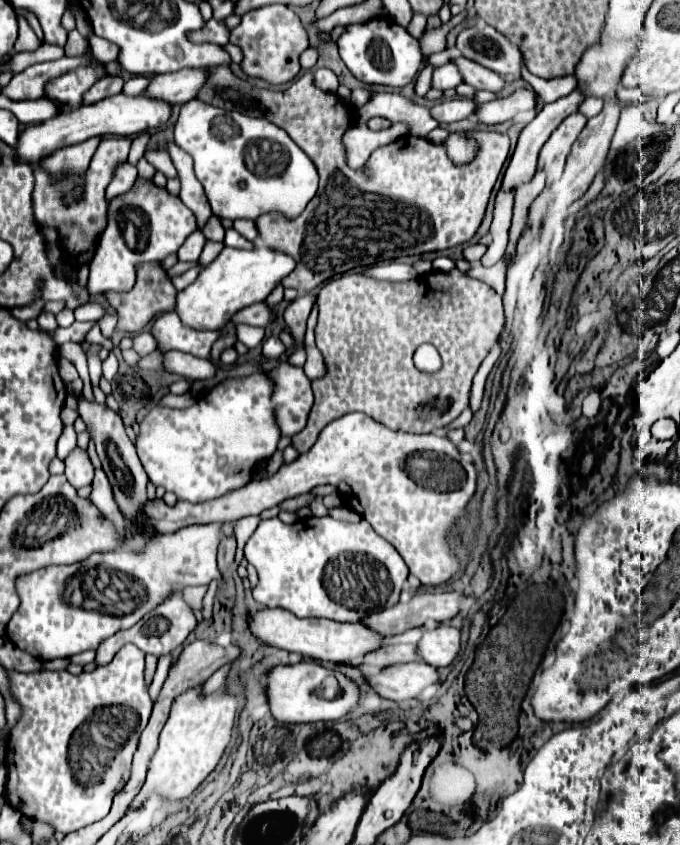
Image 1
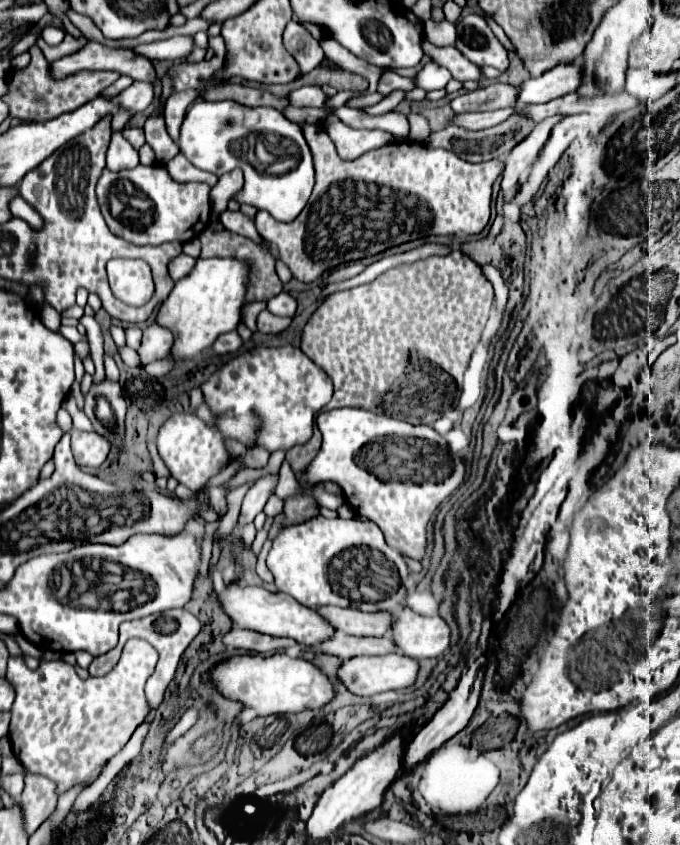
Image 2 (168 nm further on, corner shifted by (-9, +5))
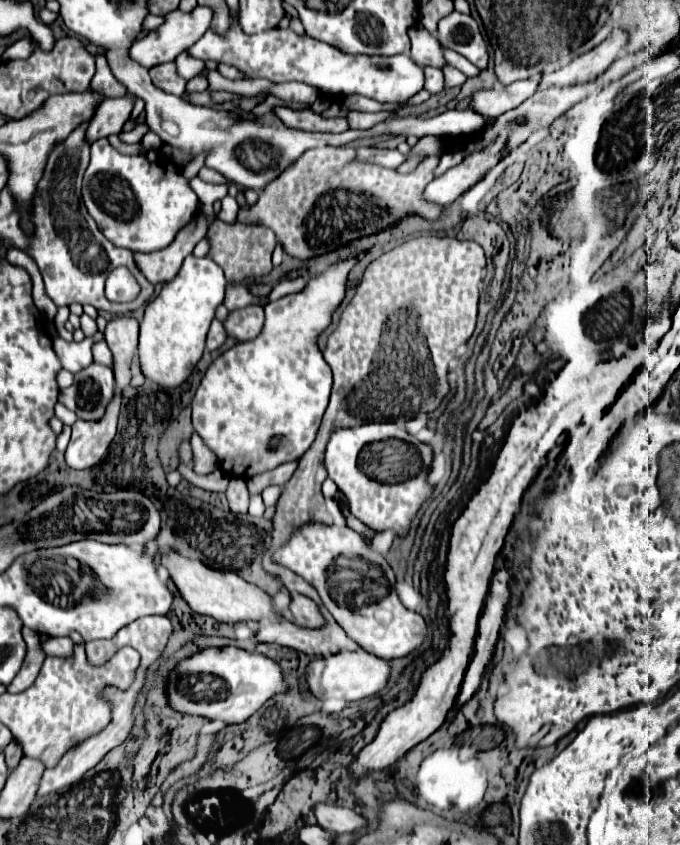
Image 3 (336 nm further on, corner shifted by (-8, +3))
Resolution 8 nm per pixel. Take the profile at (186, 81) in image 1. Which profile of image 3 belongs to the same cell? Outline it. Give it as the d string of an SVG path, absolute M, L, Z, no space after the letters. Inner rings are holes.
M130 96L124 98L108 98L98 106L92 116L92 124L88 124L88 142L96 142L98 138L108 138L110 134L120 134L124 122L130 118L134 100Z

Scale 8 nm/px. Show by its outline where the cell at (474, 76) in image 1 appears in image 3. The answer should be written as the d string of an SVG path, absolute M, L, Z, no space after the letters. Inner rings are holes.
M416 24L408 30L410 42L412 42L412 60L420 66L436 66L442 68L446 64L442 56L442 46L436 42L436 36L432 36L422 24Z

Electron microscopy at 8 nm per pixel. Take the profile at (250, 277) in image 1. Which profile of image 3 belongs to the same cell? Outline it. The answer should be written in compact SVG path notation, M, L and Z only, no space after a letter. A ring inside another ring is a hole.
M188 254L174 280L166 282L160 294L144 308L138 340L138 362L146 380L162 388L178 388L194 370L204 352L206 332L214 318L214 310L224 300L226 278L222 268L206 258Z

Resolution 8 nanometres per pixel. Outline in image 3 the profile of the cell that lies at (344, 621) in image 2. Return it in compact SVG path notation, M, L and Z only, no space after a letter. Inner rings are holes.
M298 592L292 594L290 612L292 612L292 616L294 616L294 624L298 624L298 626L318 628L318 626L324 624L324 618L322 618L318 606L314 604L314 600L310 600L308 596L302 596L302 594L298 594Z

